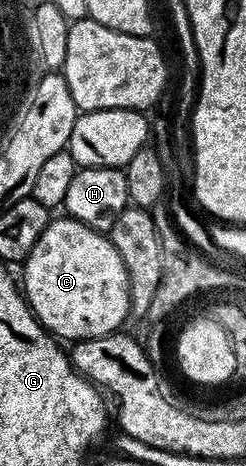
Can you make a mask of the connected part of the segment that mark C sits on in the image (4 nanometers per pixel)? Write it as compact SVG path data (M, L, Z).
M68 216L54 217L47 224L47 228L43 228L43 236L39 236L39 240L35 240L35 248L31 248L31 252L26 256L23 269L25 269L25 282L23 278L23 293L29 307L33 309L33 315L36 316L38 322L49 331L50 334L58 339L80 340L82 338L98 338L104 334L112 334L120 331L121 326L125 322L125 318L130 317L129 313L129 285L127 284L127 268L123 268L123 260L119 260L119 252L115 252L115 244L102 231L92 230L87 224L83 224L79 220Z

